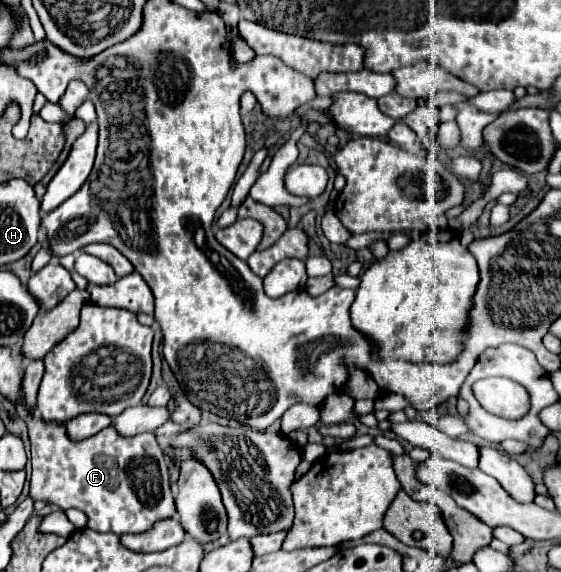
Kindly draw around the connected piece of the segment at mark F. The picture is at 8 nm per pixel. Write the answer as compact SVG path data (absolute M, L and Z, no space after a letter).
M24 415L28 423L30 443L32 443L32 477L30 477L30 497L34 501L46 501L58 505L62 511L76 507L86 513L88 527L98 533L144 533L152 529L162 517L174 517L174 495L168 481L168 461L154 437L154 433L140 433L136 437L120 437L114 427L106 427L94 437L80 443L68 439L64 425L44 423L40 417Z

